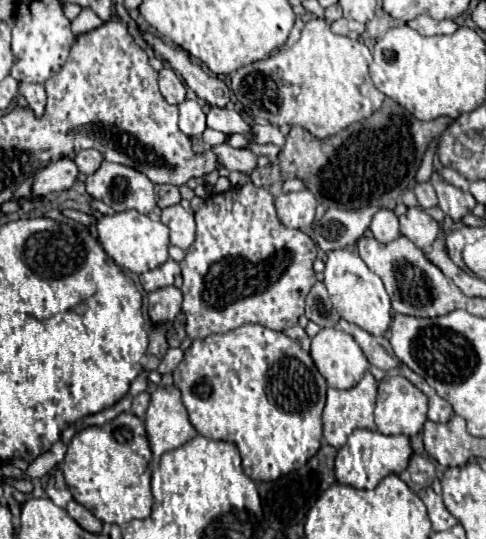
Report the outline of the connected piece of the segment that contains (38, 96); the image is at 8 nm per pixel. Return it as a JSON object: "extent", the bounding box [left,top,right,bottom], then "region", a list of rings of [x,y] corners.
{"extent":[20,84,46,118],"region":[[[20,84],[20,94],[28,100],[32,112],[40,118],[46,106],[46,92],[42,84]]]}

